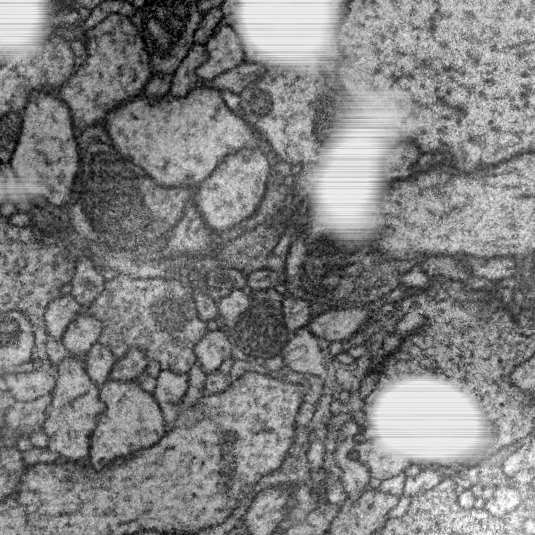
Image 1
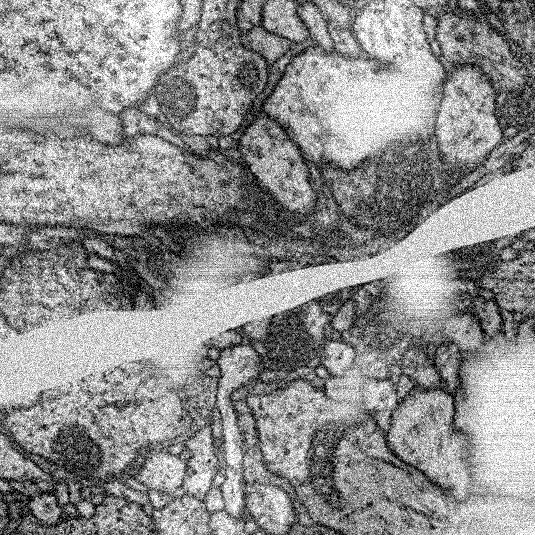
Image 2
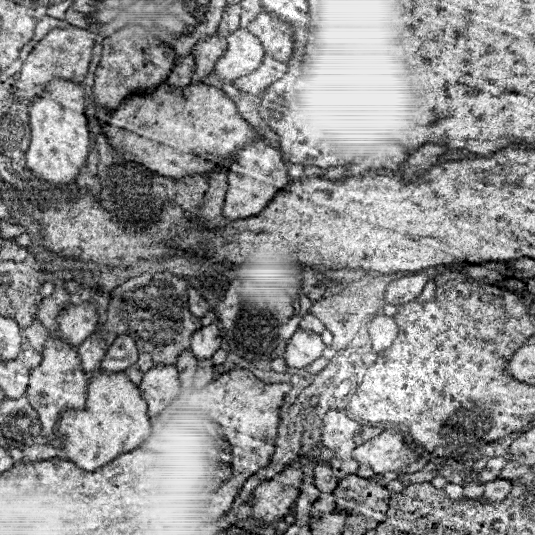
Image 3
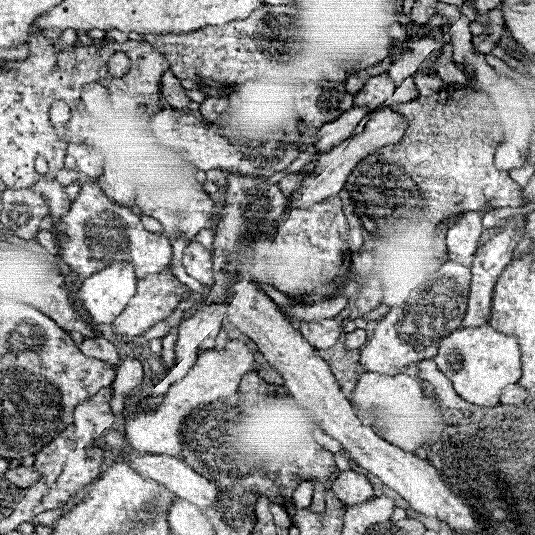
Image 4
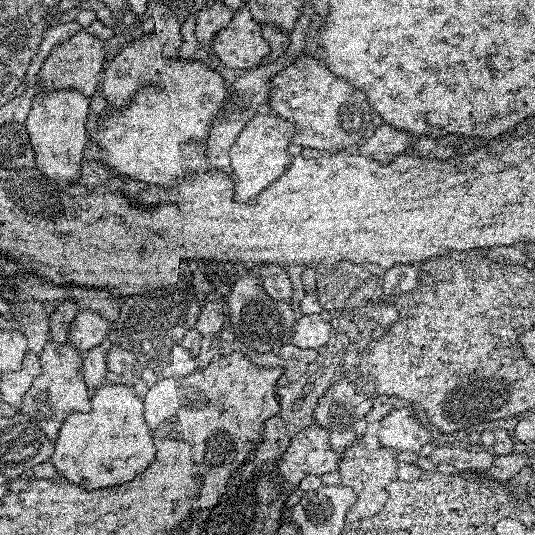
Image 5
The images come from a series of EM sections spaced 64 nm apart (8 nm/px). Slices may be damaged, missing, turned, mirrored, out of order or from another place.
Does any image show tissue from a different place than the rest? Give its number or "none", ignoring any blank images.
4

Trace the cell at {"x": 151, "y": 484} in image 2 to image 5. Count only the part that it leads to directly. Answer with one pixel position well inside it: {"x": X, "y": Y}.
{"x": 400, "y": 431}

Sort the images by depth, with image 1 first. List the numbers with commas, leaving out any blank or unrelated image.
1, 2, 3, 5

